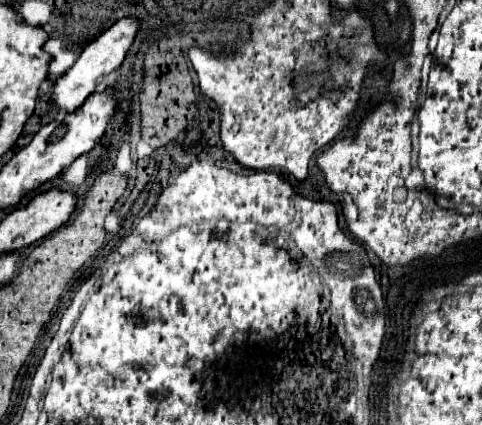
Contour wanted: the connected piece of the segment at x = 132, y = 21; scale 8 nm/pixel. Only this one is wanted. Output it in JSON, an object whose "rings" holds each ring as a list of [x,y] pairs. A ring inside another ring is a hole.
{"rings":[[[126,16],[126,18],[120,18],[118,22],[114,22],[106,32],[102,32],[96,40],[92,40],[84,52],[80,54],[80,58],[76,60],[76,64],[62,76],[56,80],[54,88],[52,88],[52,102],[54,102],[54,108],[58,110],[66,110],[66,112],[72,112],[76,108],[80,108],[84,104],[84,100],[98,88],[102,86],[102,82],[106,80],[106,76],[120,68],[126,54],[130,52],[130,48],[134,46],[134,38],[136,34],[140,32],[142,28],[142,20],[138,16]]]}

